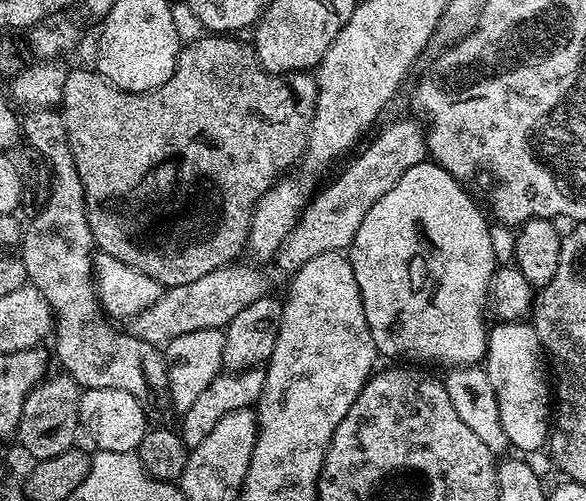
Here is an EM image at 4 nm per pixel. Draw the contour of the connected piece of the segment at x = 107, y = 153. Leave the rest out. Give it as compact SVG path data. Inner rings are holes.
M206 33L203 36L203 39L194 39L191 43L189 40L179 50L178 68L174 70L174 76L160 85L160 89L147 91L144 95L128 93L113 87L97 70L71 70L66 77L64 97L60 104L62 120L68 129L68 141L72 145L72 157L76 161L76 173L80 173L80 181L84 185L86 216L95 248L103 255L116 257L116 261L124 261L124 265L132 265L132 269L140 269L140 273L152 277L152 281L159 283L163 289L189 285L191 281L197 281L199 277L205 277L237 260L234 258L244 251L250 237L254 204L305 155L316 109L318 81L313 74L294 71L290 75L271 75L260 65L253 46L247 40L245 43L242 37L230 33Z

